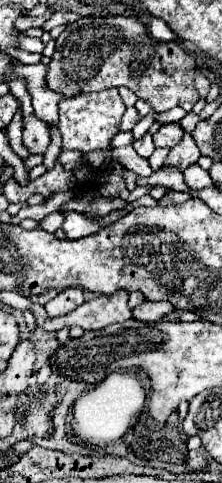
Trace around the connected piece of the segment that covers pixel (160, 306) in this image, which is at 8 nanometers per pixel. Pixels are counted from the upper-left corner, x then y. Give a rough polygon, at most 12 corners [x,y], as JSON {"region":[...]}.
{"region":[[144,301],[132,311],[138,321],[158,321],[176,311],[166,301]]}

